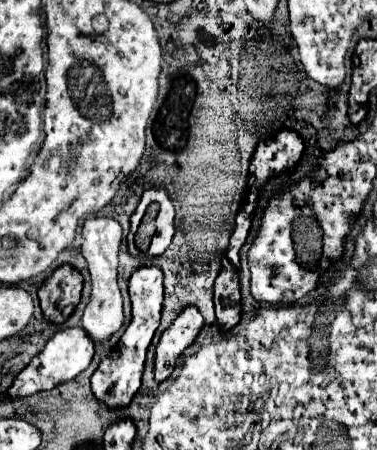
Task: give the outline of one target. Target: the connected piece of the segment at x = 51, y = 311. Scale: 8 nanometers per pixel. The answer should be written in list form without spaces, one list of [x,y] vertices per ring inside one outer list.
[[[69,264],[55,268],[53,274],[39,288],[39,300],[45,318],[53,324],[63,324],[65,322],[63,308],[79,304],[81,288],[83,276],[77,268]]]

